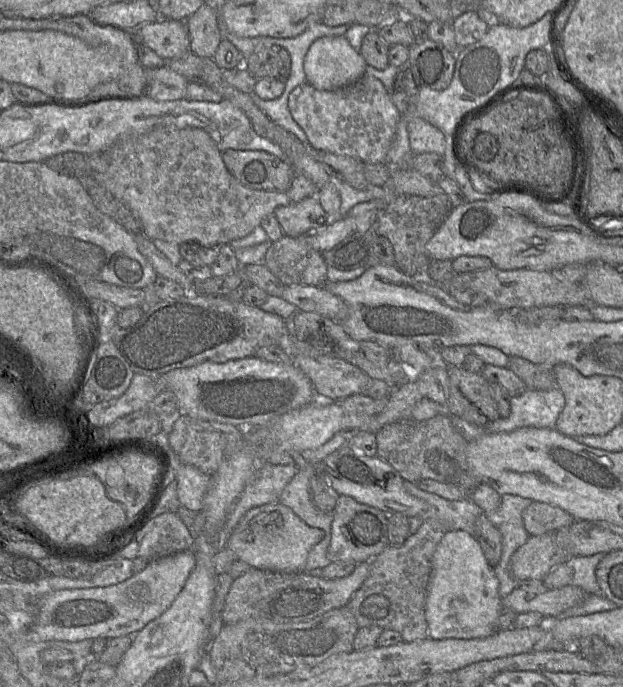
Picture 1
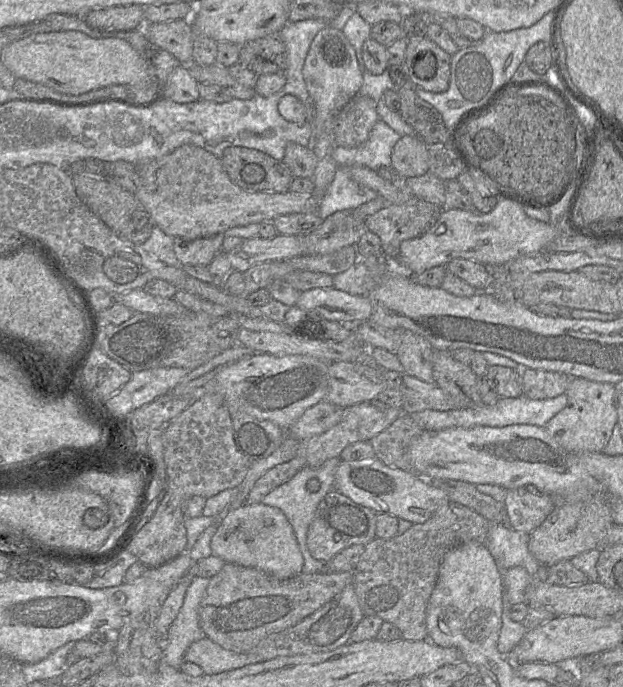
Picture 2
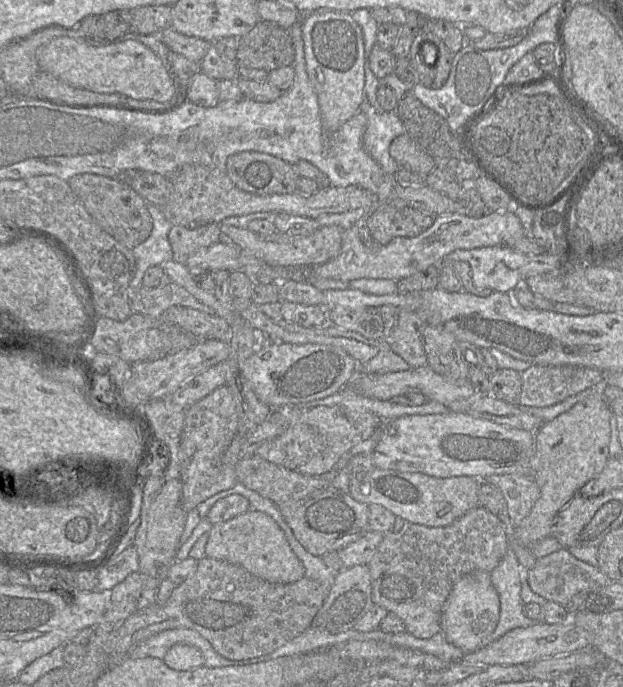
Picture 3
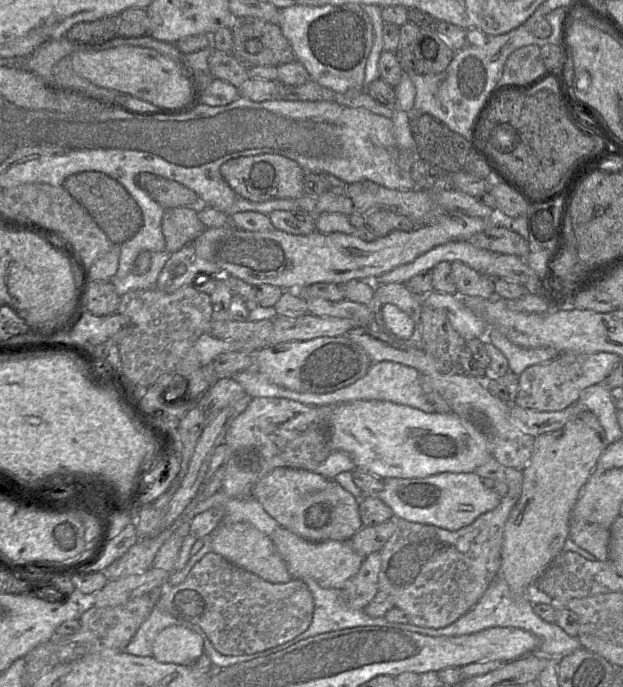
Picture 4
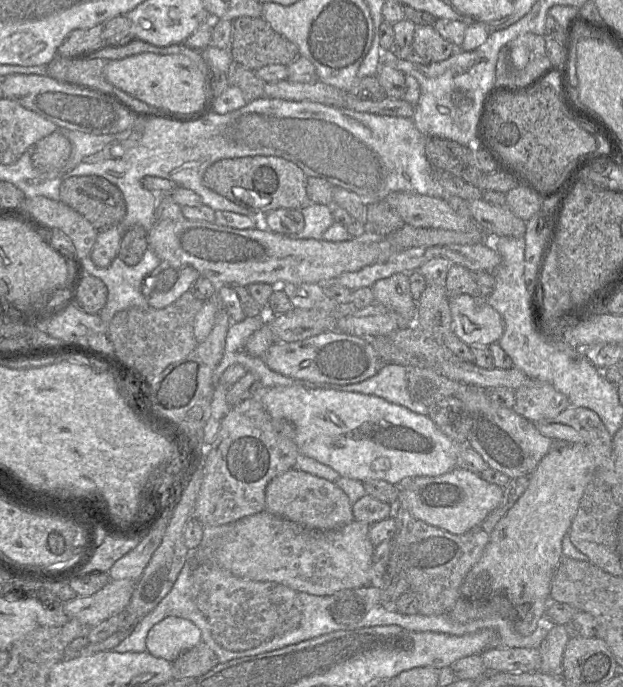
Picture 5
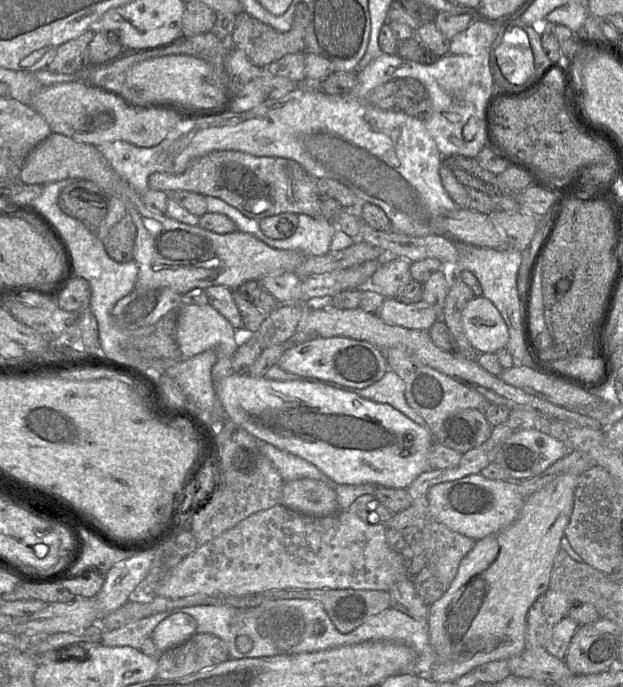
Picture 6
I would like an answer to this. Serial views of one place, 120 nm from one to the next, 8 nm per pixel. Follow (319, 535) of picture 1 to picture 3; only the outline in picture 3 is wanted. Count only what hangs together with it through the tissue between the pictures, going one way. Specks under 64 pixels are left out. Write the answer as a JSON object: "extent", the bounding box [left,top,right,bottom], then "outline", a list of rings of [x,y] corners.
{"extent":[206,511,305,584],"outline":[[[247,511],[213,525],[209,531],[206,557],[238,565],[270,583],[291,584],[305,577],[305,568],[293,552],[283,530],[268,514]]]}

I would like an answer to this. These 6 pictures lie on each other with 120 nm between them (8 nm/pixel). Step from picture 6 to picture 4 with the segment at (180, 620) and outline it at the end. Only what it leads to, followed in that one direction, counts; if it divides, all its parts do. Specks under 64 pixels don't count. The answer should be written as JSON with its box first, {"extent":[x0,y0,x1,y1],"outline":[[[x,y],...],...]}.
{"extent":[152,625,204,665],"outline":[[[180,625],[161,630],[152,647],[152,657],[162,663],[192,665],[204,653],[202,637]]]}

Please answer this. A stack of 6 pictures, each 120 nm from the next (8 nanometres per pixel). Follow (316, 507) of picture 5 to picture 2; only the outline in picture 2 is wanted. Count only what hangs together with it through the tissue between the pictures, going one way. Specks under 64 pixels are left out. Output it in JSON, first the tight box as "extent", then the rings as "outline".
{"extent":[307,489,377,563],"outline":[[[333,489],[317,507],[307,532],[307,547],[317,560],[329,563],[340,551],[357,544],[368,544],[376,538],[377,513],[353,502]]]}

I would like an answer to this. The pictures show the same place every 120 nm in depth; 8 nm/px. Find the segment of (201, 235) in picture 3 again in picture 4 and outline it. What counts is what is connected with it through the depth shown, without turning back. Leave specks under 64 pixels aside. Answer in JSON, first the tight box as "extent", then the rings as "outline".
{"extent":[162,207,205,254],"outline":[[[192,207],[171,208],[164,211],[162,232],[166,249],[173,254],[191,244],[205,231],[205,225]]]}

